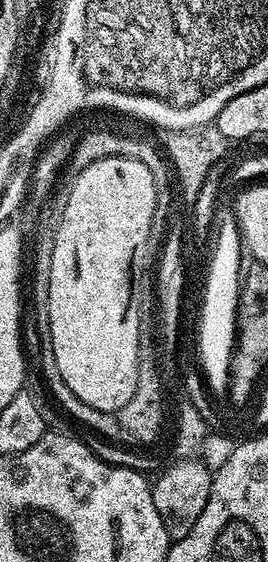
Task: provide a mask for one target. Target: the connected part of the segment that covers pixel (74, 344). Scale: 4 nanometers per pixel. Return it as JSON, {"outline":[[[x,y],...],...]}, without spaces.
{"outline":[[[120,155],[93,161],[74,178],[67,204],[63,207],[63,220],[58,221],[55,228],[47,303],[50,343],[61,381],[73,389],[75,396],[93,409],[118,413],[125,401],[133,397],[133,389],[137,389],[139,367],[133,358],[133,313],[129,309],[129,285],[133,282],[133,264],[148,230],[157,218],[154,203],[160,188],[146,165]]]}

